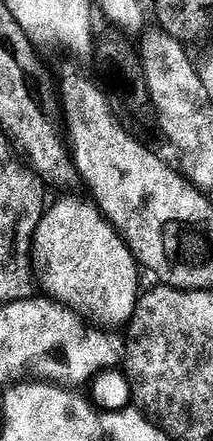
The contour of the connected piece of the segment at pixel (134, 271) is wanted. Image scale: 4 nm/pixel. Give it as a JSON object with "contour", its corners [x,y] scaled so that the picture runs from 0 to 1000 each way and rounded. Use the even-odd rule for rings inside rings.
{"contour":[[[338,442],[230,467],[155,540],[155,580],[216,587],[254,558],[272,583],[244,624],[277,633],[277,683],[469,741],[554,741],[629,723],[657,676],[657,592],[573,524],[502,499],[441,458],[404,460]]]}

